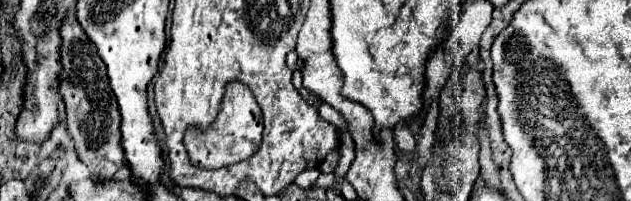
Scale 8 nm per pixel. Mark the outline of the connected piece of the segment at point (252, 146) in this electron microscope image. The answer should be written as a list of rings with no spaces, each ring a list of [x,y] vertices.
[[[231,81],[225,85],[217,119],[203,131],[197,127],[189,127],[185,131],[183,143],[185,143],[191,165],[201,169],[219,169],[251,157],[259,149],[261,133],[263,133],[263,117],[255,97],[243,83]]]

